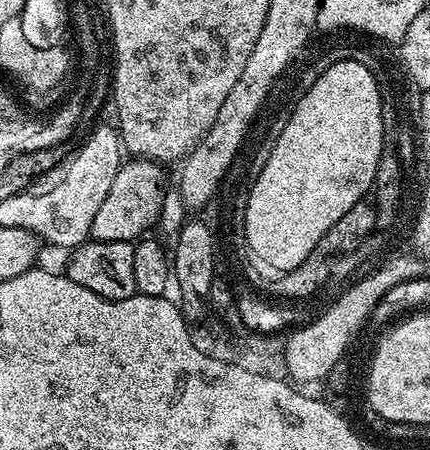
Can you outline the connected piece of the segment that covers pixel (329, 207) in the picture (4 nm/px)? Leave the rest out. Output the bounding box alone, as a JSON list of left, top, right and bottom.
[244,60,383,273]

